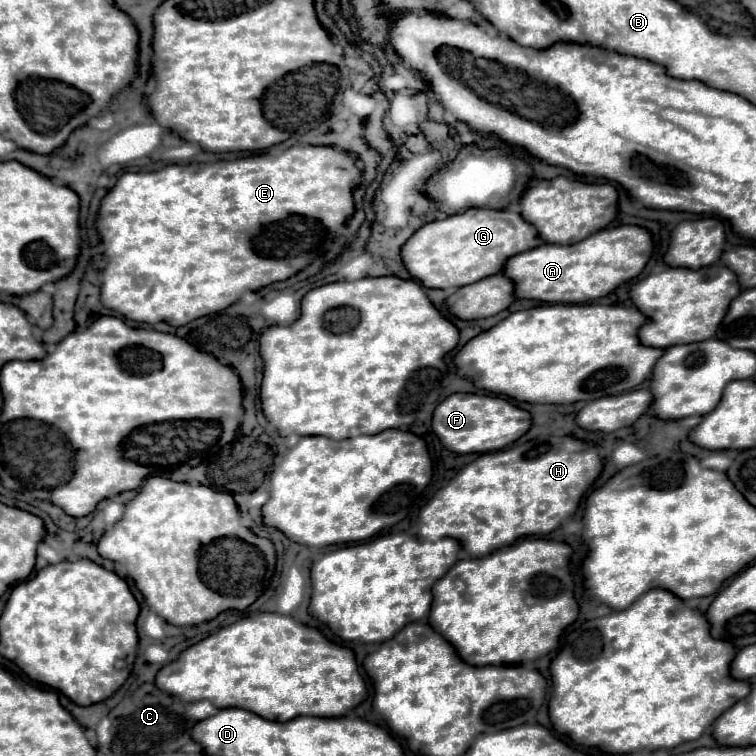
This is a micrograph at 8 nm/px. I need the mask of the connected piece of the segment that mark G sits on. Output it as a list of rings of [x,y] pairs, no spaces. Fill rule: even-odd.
[[[467,209],[421,225],[401,247],[405,269],[431,289],[457,289],[483,275],[495,275],[511,255],[541,245],[537,231],[519,215],[495,209]]]

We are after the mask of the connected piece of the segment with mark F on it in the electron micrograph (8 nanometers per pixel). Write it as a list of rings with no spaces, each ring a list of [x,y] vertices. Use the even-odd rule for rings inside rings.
[[[455,393],[433,411],[431,429],[441,445],[453,453],[489,453],[515,443],[531,427],[531,415],[501,397]]]

